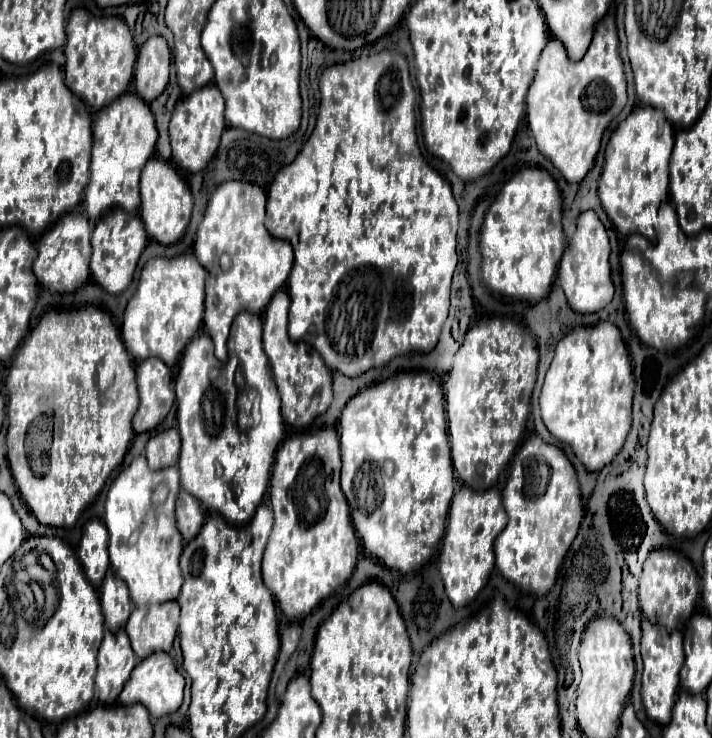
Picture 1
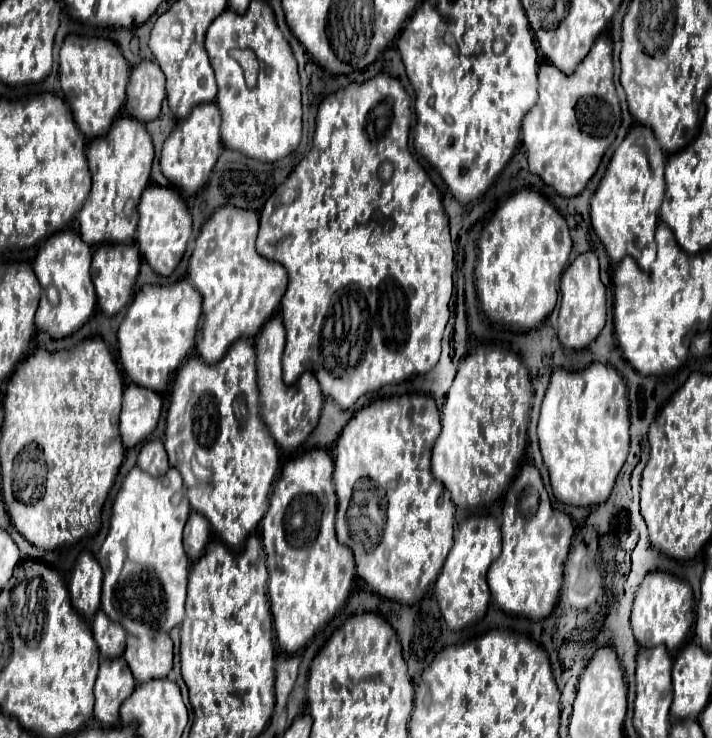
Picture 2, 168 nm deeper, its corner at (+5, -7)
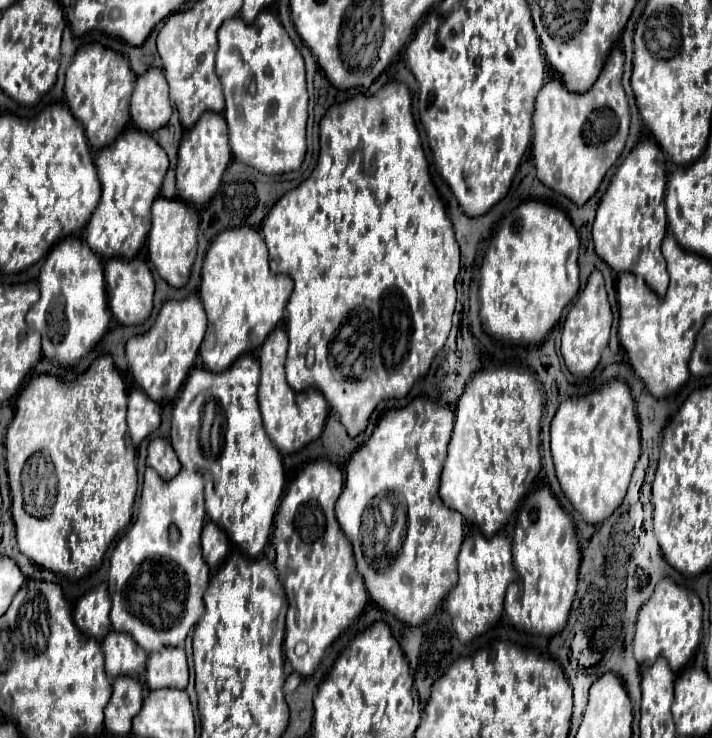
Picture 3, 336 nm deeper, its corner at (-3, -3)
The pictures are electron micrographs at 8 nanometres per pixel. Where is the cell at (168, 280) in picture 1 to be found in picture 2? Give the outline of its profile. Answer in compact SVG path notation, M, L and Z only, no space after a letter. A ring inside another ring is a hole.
M186 281L174 287L144 287L138 293L118 329L118 351L124 373L142 387L154 393L164 393L174 383L176 371L194 347L198 321L202 313L200 293Z

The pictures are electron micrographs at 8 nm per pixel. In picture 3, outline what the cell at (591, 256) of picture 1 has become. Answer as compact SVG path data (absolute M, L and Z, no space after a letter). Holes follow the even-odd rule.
M594 269L592 275L588 277L588 283L586 283L584 291L580 293L578 301L574 303L574 307L570 307L568 317L564 321L564 331L562 331L562 355L564 355L566 367L574 375L592 373L592 369L600 361L604 347L608 345L610 327L612 327L612 311L610 311L606 287L604 287L604 277L598 269Z

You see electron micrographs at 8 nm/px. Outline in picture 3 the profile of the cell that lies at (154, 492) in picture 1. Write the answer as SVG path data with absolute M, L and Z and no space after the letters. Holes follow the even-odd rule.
M146 467L138 517L134 525L120 537L118 545L110 555L110 571L108 571L108 577L110 577L108 587L110 587L110 599L112 599L110 621L114 625L114 631L130 633L144 651L154 651L154 649L160 649L162 645L182 645L188 631L196 627L196 623L204 613L202 595L210 579L210 567L202 559L202 549L198 549L200 531L202 531L202 525L206 523L202 489L204 489L204 481L194 471L180 469L180 473L174 479L164 481L158 477L154 469ZM170 525L176 525L180 529L180 539L176 545L172 545L168 539Z

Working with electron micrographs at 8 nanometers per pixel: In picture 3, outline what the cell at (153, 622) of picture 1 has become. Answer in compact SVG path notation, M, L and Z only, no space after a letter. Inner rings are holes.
M162 647L148 653L144 681L148 689L186 689L188 685L188 665L184 647Z

